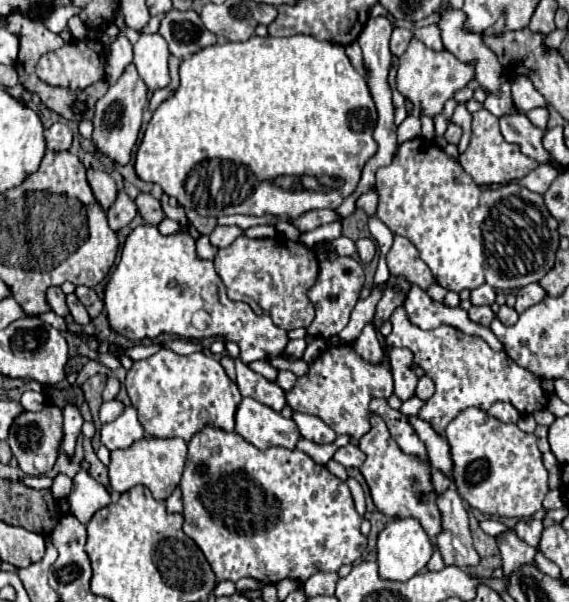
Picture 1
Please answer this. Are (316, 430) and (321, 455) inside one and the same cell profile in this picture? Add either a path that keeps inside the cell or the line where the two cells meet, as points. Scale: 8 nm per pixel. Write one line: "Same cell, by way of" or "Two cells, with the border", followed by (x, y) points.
Two cells, with the border (302, 436), (305, 437), (305, 439), (314, 441), (316, 444), (331, 444), (338, 437), (338, 434)

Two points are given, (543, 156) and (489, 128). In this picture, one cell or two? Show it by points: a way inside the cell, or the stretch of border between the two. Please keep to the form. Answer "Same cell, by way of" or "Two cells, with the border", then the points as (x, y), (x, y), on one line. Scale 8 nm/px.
Two cells, with the border (500, 118), (502, 138), (509, 143), (517, 144), (520, 147), (521, 153), (532, 157), (540, 164)

